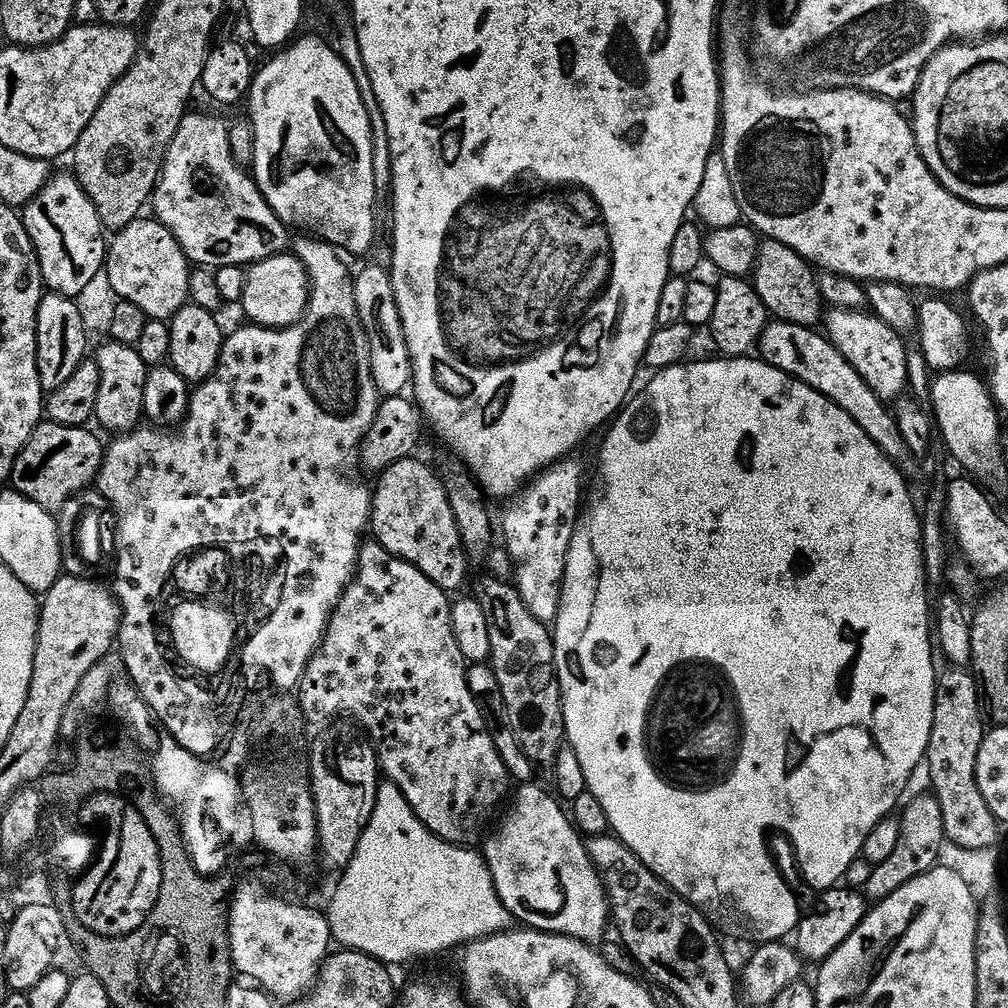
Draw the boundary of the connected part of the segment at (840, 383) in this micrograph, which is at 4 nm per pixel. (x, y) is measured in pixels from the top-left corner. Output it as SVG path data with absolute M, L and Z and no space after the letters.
M773 319L760 339L759 359L806 382L806 386L818 390L818 394L822 394L826 398L830 398L830 402L842 406L842 410L846 410L846 414L850 414L850 418L854 418L854 422L858 422L858 426L862 426L862 430L866 430L866 434L879 437L881 435L880 408L882 408L882 401L878 398L878 394L874 394L874 390L870 390L870 386L866 386L862 374L858 374L858 370L854 370L854 366L850 366L850 362L846 362L846 358L842 358L842 354L834 347L827 335L823 331L816 331L820 330L815 327L807 328L801 324Z

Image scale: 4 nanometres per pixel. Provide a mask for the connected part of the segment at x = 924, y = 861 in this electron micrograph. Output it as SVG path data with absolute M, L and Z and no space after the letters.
M927 795L916 796L903 805L905 808L904 817L900 820L900 837L897 838L892 853L869 874L868 881L862 887L863 895L869 901L879 902L890 898L894 890L902 890L902 886L906 886L914 878L937 867L939 860L936 859L939 858L940 851L946 848L942 806L936 801L935 795Z

